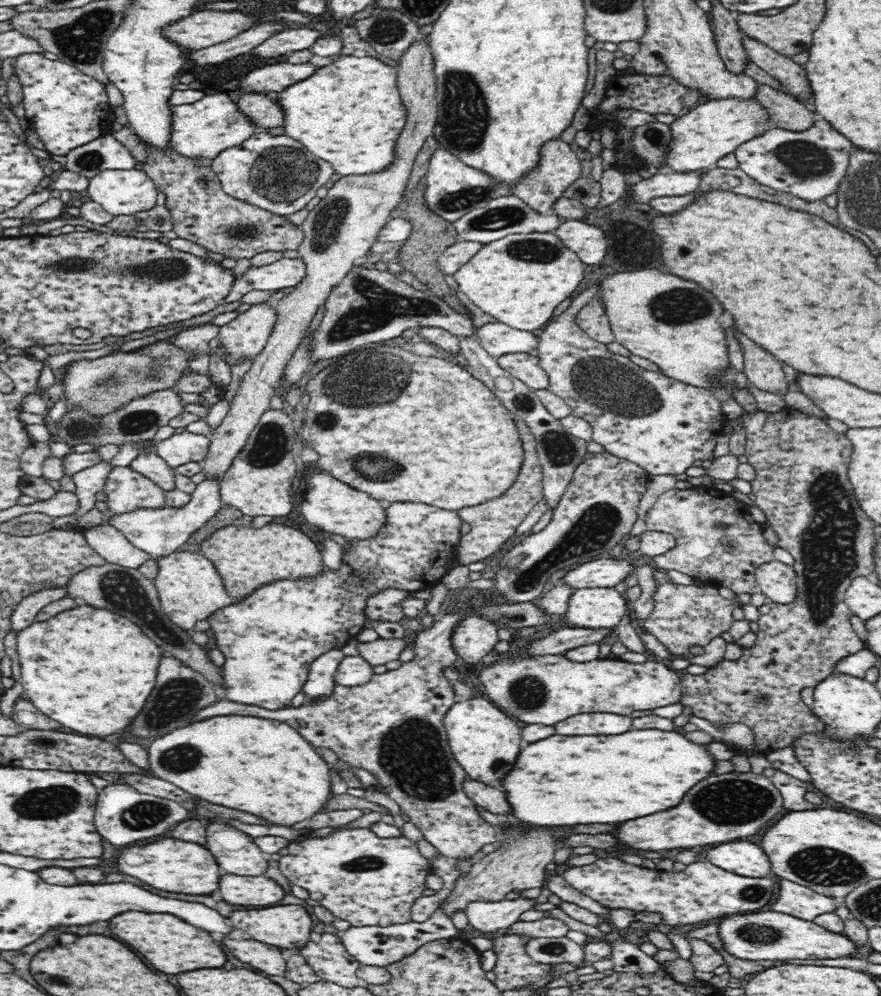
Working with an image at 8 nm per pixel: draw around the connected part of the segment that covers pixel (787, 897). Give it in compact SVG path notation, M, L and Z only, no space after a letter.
M780 880L780 893L778 900L772 904L772 910L813 921L821 914L834 913L838 904L838 900L818 894L808 887Z

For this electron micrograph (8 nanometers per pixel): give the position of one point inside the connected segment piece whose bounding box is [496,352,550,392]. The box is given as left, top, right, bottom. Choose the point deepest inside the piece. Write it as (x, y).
(526, 368)

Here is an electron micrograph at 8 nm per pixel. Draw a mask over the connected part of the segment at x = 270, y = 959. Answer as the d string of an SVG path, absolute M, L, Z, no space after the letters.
M224 940L224 946L244 964L250 964L256 972L265 976L285 976L287 962L282 958L282 949L257 942L256 940Z

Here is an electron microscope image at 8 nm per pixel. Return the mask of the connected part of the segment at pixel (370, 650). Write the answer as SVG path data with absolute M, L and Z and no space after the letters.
M378 637L372 642L358 643L357 647L359 655L372 666L376 666L398 660L400 654L406 648L406 640L404 640L404 637Z

